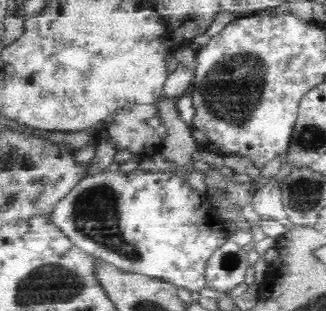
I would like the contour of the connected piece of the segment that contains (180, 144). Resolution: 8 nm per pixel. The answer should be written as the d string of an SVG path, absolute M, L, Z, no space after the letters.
M161 94L157 105L157 116L167 129L167 136L161 145L162 155L179 168L194 169L195 159L191 158L197 152L197 144L192 135L191 126L187 125L180 117L177 100L167 99Z

